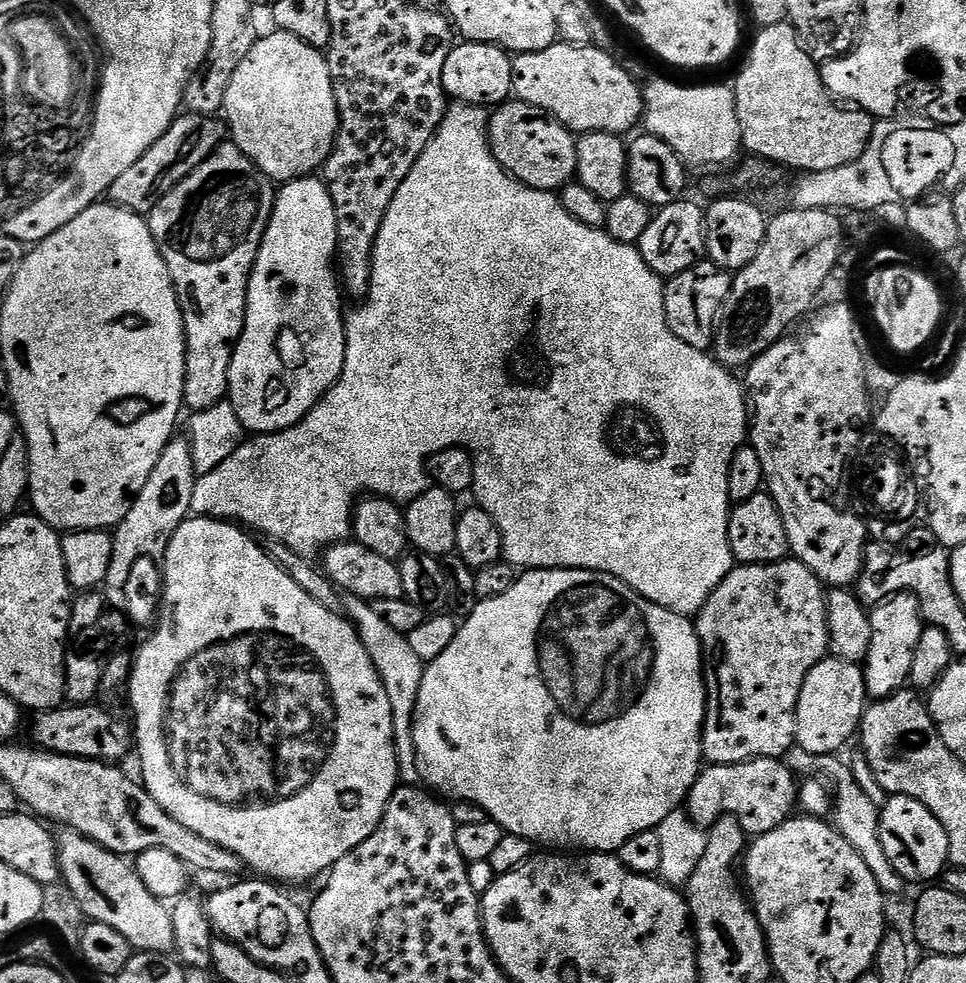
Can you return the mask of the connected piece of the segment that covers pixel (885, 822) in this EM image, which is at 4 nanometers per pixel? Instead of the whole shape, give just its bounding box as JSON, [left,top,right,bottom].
[880,796,950,882]

